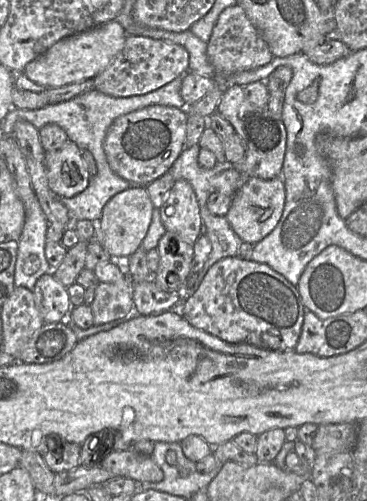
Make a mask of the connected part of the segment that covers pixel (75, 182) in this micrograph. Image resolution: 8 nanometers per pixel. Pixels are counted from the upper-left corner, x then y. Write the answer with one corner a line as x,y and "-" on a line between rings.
71,140
58,150
45,152
50,189
61,198
72,198
89,185
90,174
82,150

